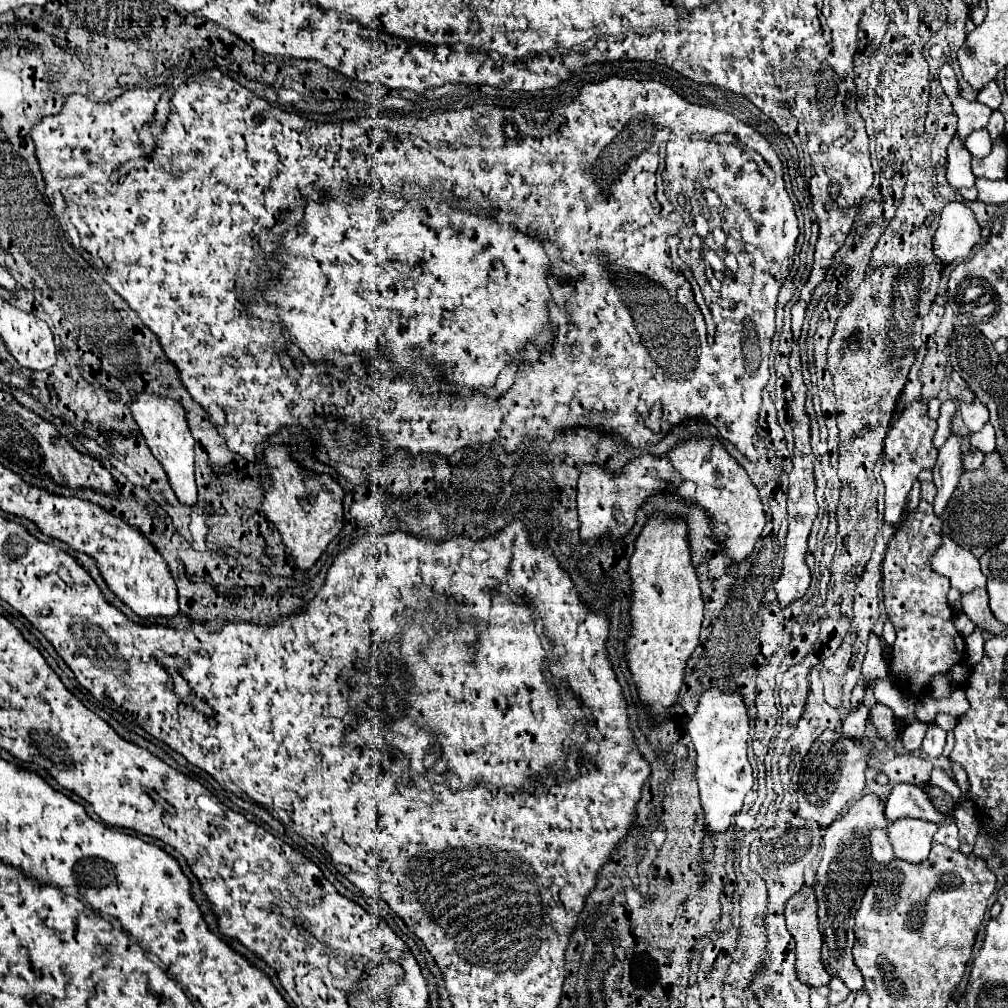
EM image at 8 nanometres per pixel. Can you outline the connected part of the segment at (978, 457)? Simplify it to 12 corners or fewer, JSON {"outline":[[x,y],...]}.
{"outline":[[981,451],[963,457],[963,473],[977,469],[983,463]]}

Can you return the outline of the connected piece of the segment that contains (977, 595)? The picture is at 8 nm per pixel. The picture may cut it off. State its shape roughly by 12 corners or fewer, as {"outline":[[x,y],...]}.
{"outline":[[973,589],[961,597],[963,613],[991,635],[1003,633],[989,611],[987,589]]}

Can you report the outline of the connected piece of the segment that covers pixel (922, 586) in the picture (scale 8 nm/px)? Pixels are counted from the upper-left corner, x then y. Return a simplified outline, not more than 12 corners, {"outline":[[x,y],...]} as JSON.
{"outline":[[921,499],[889,541],[893,681],[923,695],[965,661],[929,565],[941,519]]}

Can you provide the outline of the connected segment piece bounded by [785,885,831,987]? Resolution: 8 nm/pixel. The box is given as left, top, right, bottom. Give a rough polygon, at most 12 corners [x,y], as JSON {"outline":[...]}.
{"outline":[[803,885],[785,903],[785,923],[795,939],[797,979],[827,985],[821,965],[813,887]]}

